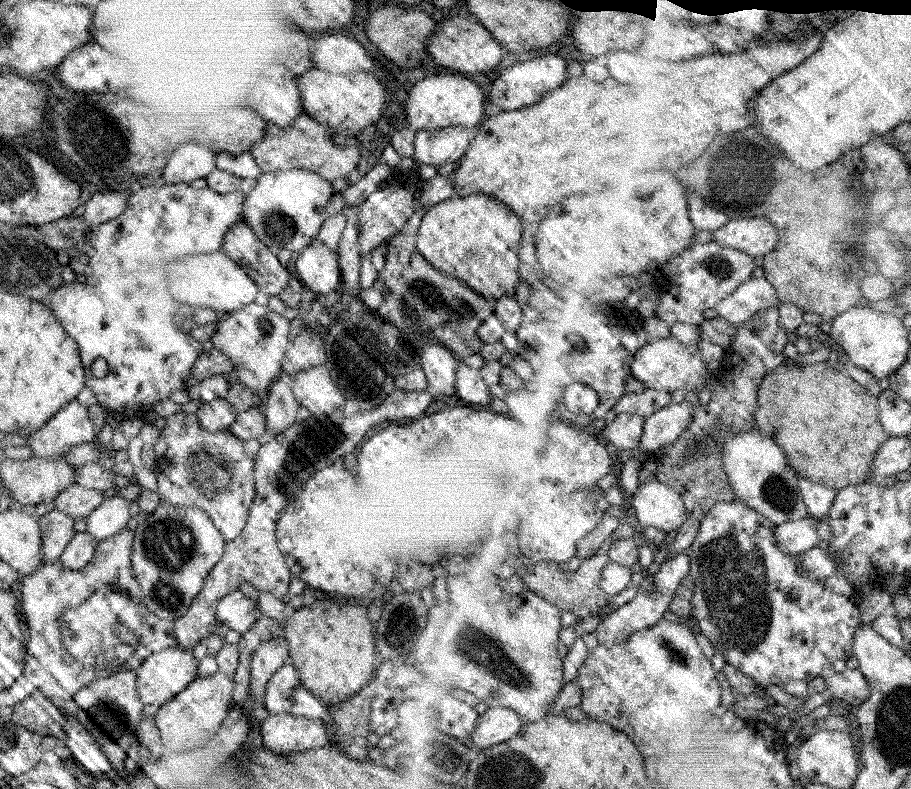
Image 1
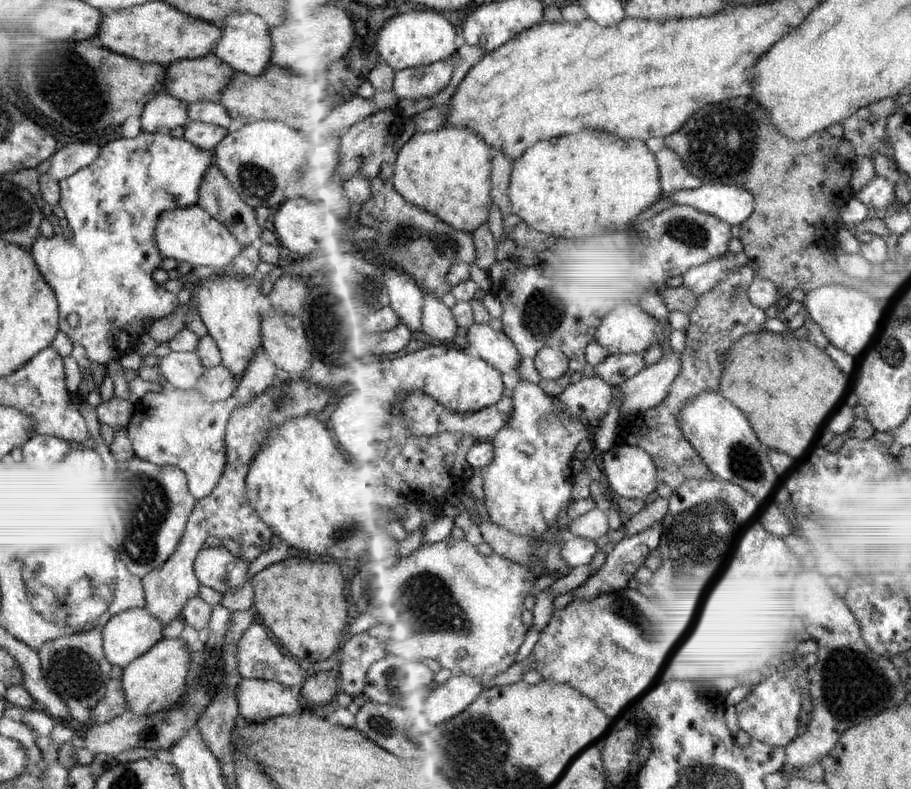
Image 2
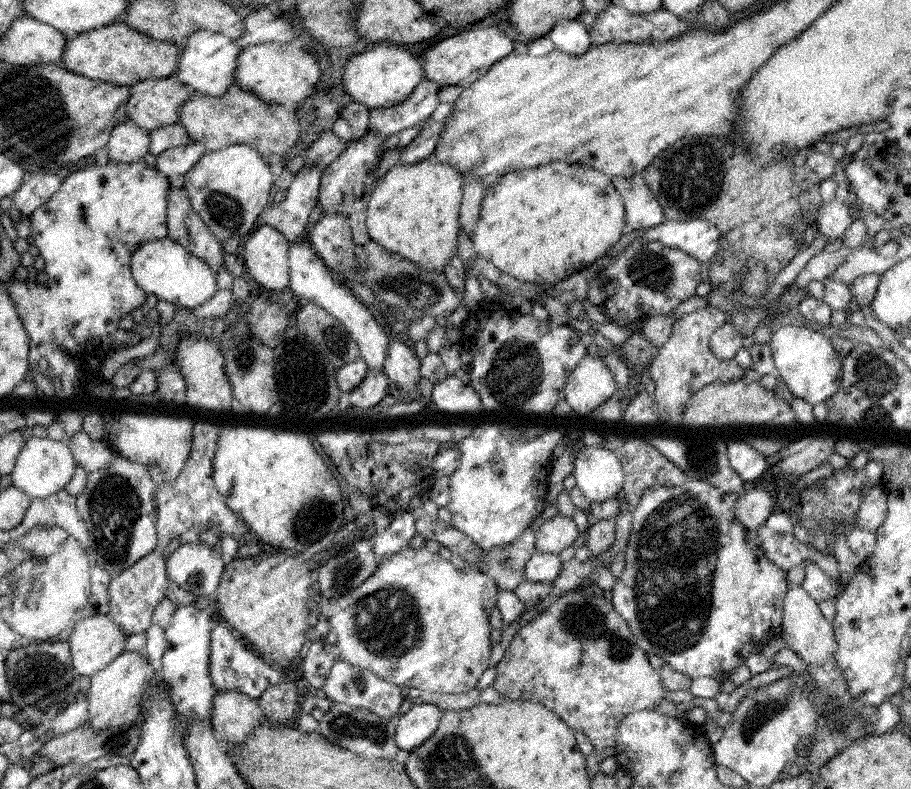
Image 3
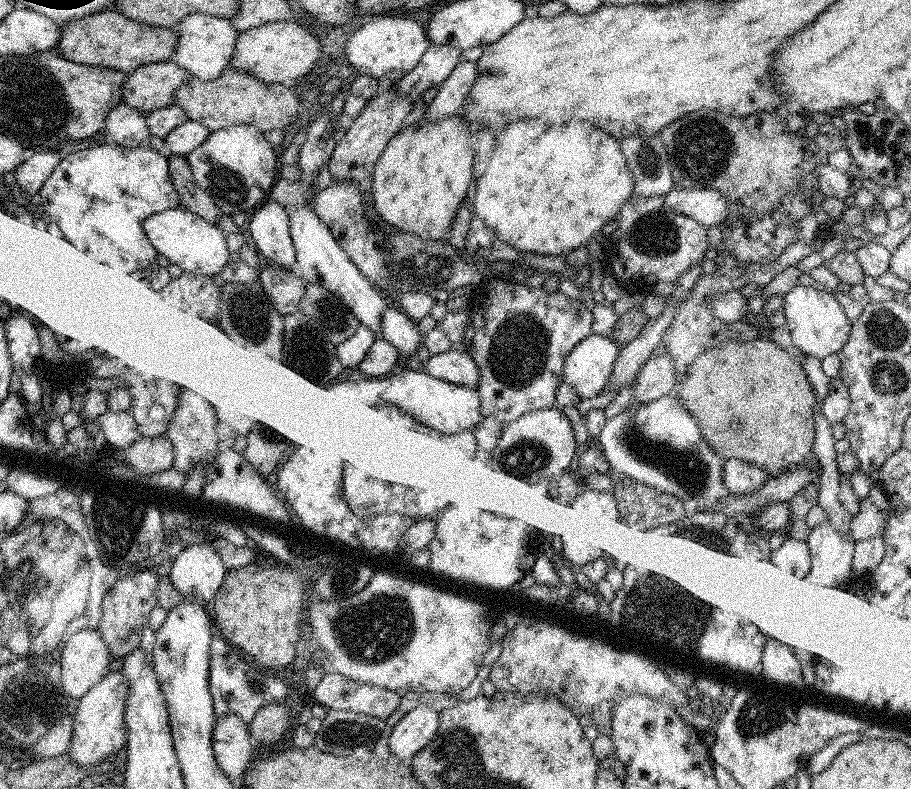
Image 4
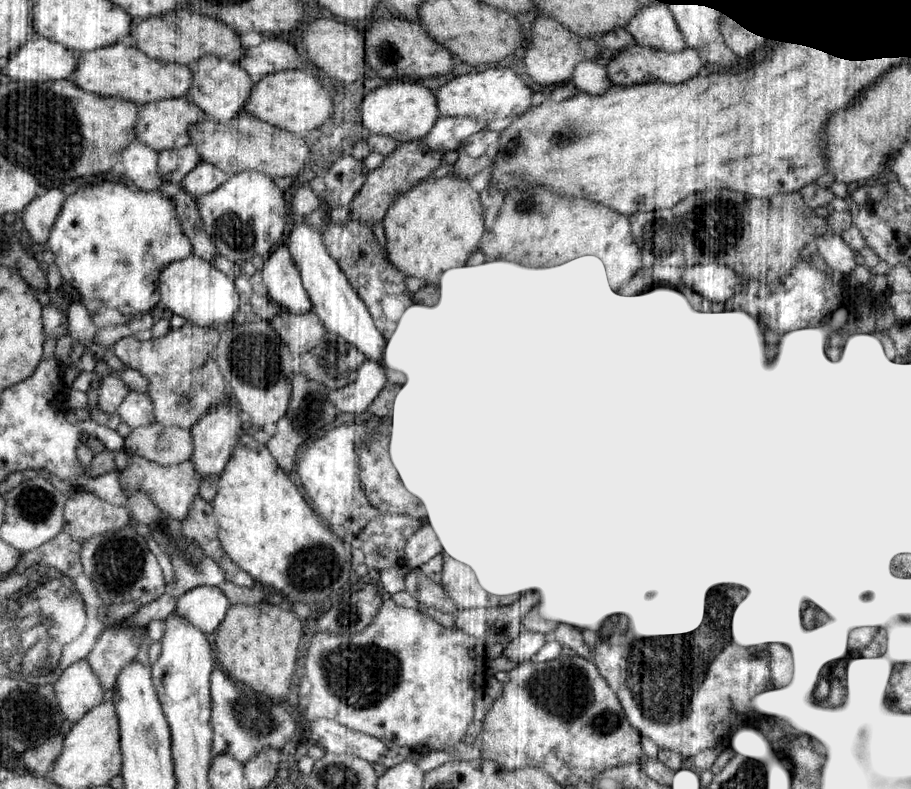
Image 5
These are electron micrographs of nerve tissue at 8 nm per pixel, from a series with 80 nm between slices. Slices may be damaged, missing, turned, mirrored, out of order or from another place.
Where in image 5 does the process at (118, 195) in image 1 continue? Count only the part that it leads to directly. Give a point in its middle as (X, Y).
(39, 216)

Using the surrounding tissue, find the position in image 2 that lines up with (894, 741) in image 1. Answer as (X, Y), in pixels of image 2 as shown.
(837, 701)

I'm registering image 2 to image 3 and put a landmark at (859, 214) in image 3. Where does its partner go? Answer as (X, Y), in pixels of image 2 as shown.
(898, 178)

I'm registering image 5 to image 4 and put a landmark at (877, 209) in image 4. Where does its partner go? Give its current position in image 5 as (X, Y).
(886, 298)

